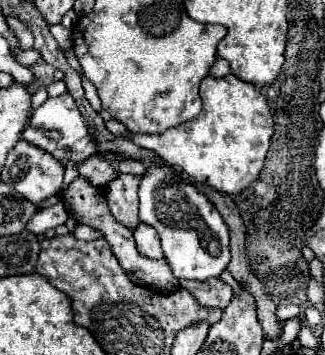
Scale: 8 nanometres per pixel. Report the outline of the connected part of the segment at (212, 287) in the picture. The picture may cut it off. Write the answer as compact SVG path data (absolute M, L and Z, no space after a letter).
M208 279L206 283L198 283L198 281L180 281L182 287L186 287L196 299L200 305L206 305L206 307L220 307L224 309L230 299L232 299L232 289L230 285L222 283L220 279Z

